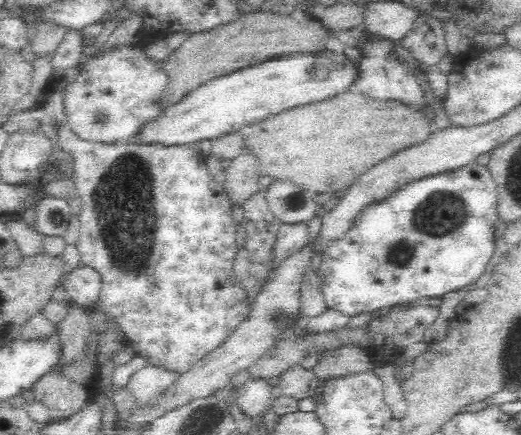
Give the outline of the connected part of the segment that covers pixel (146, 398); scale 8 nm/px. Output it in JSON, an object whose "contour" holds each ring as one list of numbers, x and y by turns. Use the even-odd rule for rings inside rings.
{"contour":[[146,364,128,379,126,388,140,403,153,401,165,387,171,385,177,374,169,370]]}

